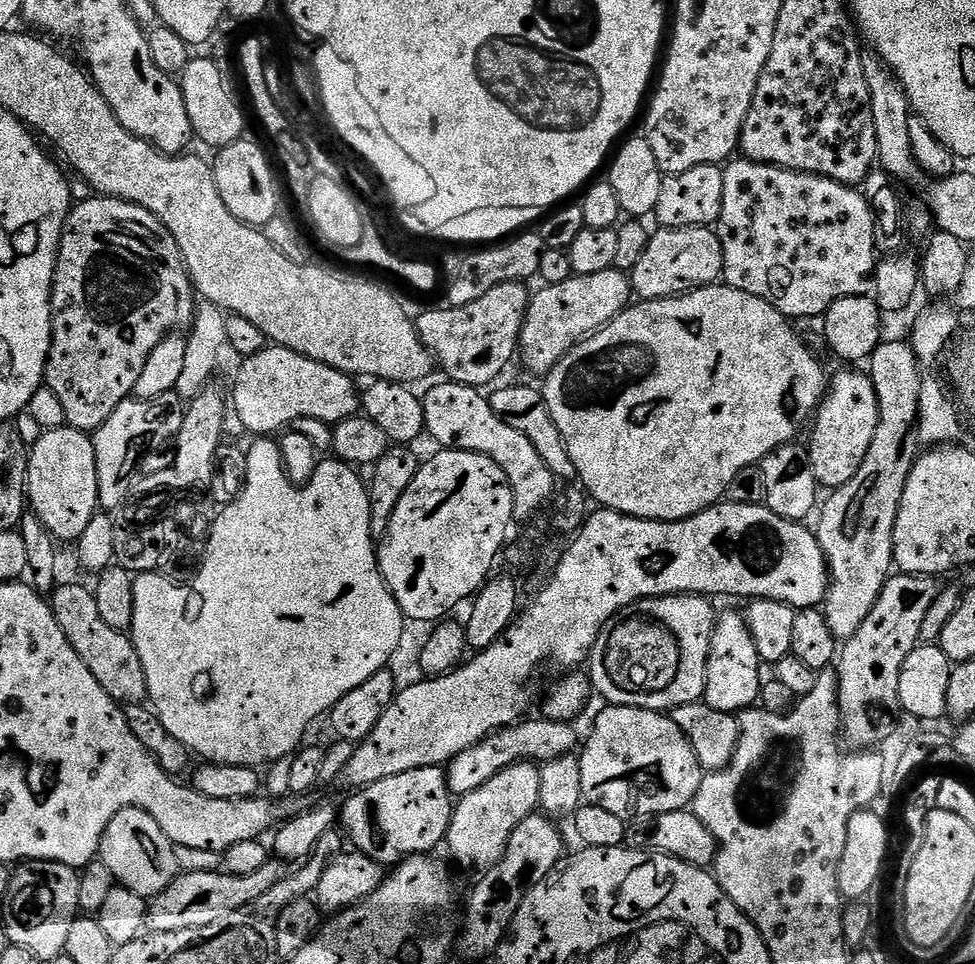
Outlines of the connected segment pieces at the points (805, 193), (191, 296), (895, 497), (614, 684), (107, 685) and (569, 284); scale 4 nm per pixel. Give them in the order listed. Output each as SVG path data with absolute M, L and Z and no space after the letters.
M736 158L724 168L722 214L720 215L720 219L717 220L714 225L714 231L716 235L720 237L720 241L722 242L722 258L724 259L724 275L722 277L723 283L729 284L734 290L746 290L746 294L754 294L754 298L762 298L766 302L770 302L770 306L774 306L786 317L795 318L795 316L816 316L816 318L820 318L823 317L824 313L828 311L828 308L834 302L838 302L842 298L850 298L851 296L867 296L873 291L873 279L876 274L878 263L878 253L875 244L875 215L872 213L871 206L868 204L866 197L864 197L863 191L857 190L855 187L847 184L839 184L830 178L826 178L825 176L815 176L809 172L792 172L788 168L775 168L772 164L759 164L753 160Z
M97 195L91 200L79 201L68 213L68 220L64 224L64 233L60 239L60 253L52 283L52 345L48 365L44 371L46 387L54 390L54 394L58 394L66 410L68 424L80 432L89 434L102 427L106 418L114 414L116 407L135 393L138 374L142 374L142 366L146 366L146 358L152 353L154 346L158 346L158 342L162 342L177 330L187 329L192 323L197 307L198 296L193 289L191 278L188 277L188 267L184 265L184 259L178 250L178 242L174 242L174 238L158 217L150 214L150 210L142 206L132 204L128 200L113 200L111 196Z
M885 339L874 350L870 357L870 375L876 387L878 398L878 430L874 430L874 442L870 442L870 450L866 450L866 458L862 458L862 466L846 486L835 489L828 501L823 501L819 509L820 525L815 525L816 537L820 540L820 548L828 559L828 595L825 596L822 611L826 622L830 622L830 630L837 641L843 642L853 636L866 618L870 610L874 610L874 602L882 594L884 584L894 572L892 558L892 539L894 538L894 522L898 518L898 510L902 502L902 494L906 490L906 482L910 470L916 465L918 451L918 421L920 418L920 364L911 343L900 340Z
M655 596L653 600L639 600L636 604L631 604L629 608L623 608L613 620L606 625L600 632L596 645L592 647L590 657L590 665L592 664L592 672L590 671L590 683L597 693L601 692L605 696L609 705L625 704L626 706L634 706L635 708L645 708L646 710L654 710L655 712L667 713L678 706L686 706L687 704L695 704L703 697L704 687L706 686L706 674L708 673L708 655L710 654L710 646L712 645L712 635L716 629L717 609L712 609L713 601L703 596Z
M64 584L51 593L50 603L52 613L62 626L62 634L66 634L66 642L86 662L90 674L94 674L106 694L114 698L117 704L127 706L129 704L144 704L148 700L148 687L146 686L146 674L142 670L142 658L138 658L138 650L132 644L131 635L114 630L102 619L98 610L95 591L84 584Z
M615 266L599 274L572 275L566 282L541 287L541 292L531 297L524 329L520 331L524 364L537 378L543 378L576 345L592 333L607 326L618 313L633 303L634 293L629 273L619 272Z

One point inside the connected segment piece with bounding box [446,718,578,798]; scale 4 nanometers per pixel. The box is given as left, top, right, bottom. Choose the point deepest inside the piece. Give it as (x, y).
(540, 740)

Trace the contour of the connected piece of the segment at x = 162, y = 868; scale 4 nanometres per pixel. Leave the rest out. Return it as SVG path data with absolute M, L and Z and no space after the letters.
M127 808L118 814L106 826L102 834L102 842L98 858L114 874L119 887L130 890L134 894L151 898L162 894L166 886L175 882L180 867L176 861L176 845L166 834L162 834L162 826L137 808Z

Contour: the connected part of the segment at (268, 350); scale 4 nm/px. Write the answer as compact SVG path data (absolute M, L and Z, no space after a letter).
M266 346L258 354L247 357L241 364L244 365L236 376L236 389L233 390L232 396L230 392L230 404L234 409L234 416L236 412L237 418L240 419L241 426L256 432L252 434L276 434L295 425L292 424L295 420L321 420L328 426L335 426L361 411L362 392L359 387L356 389L357 381L353 377L346 372L339 372L337 368L306 358L289 348Z

